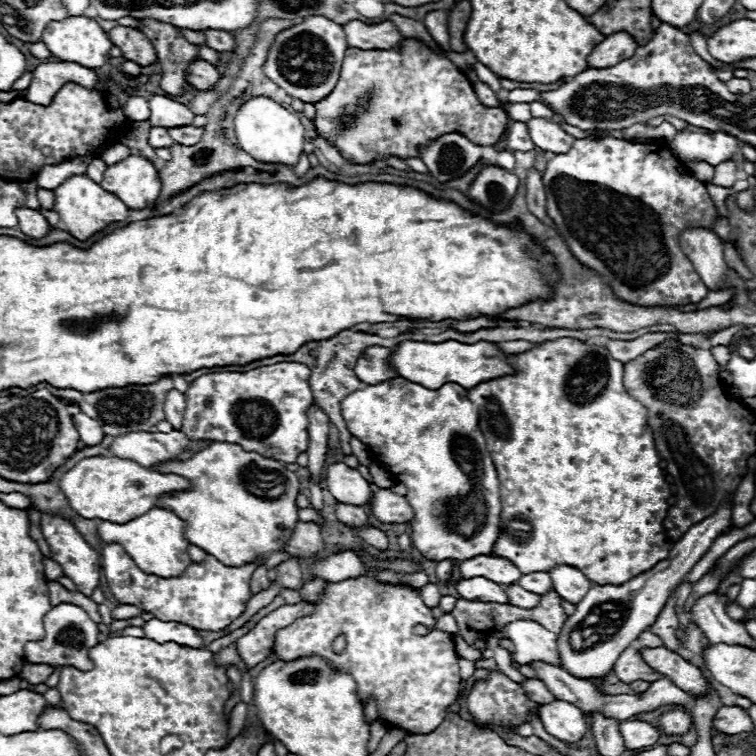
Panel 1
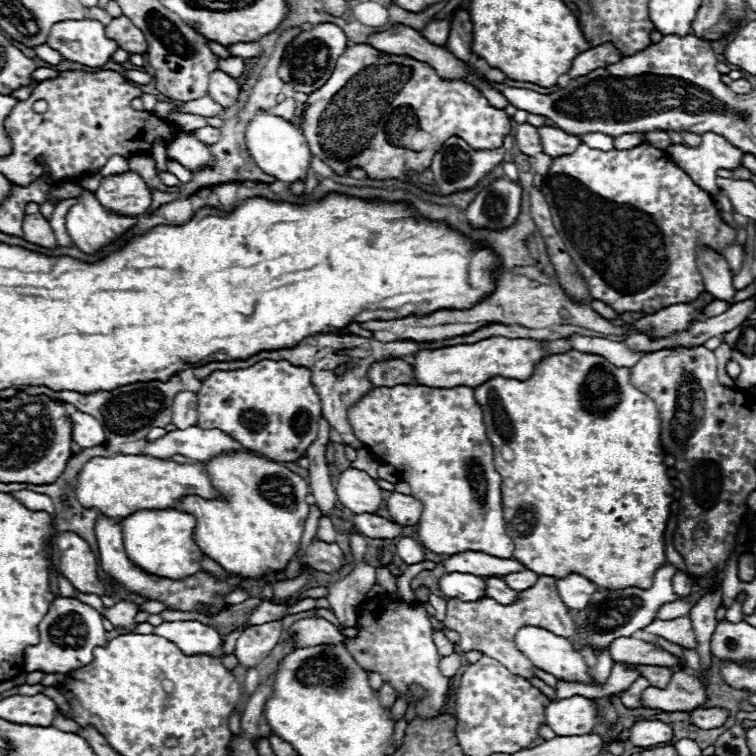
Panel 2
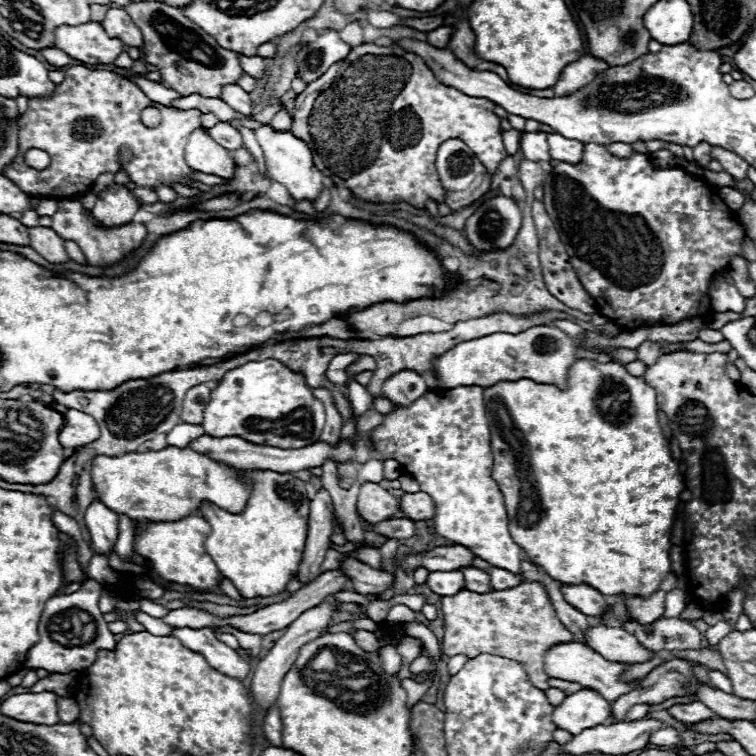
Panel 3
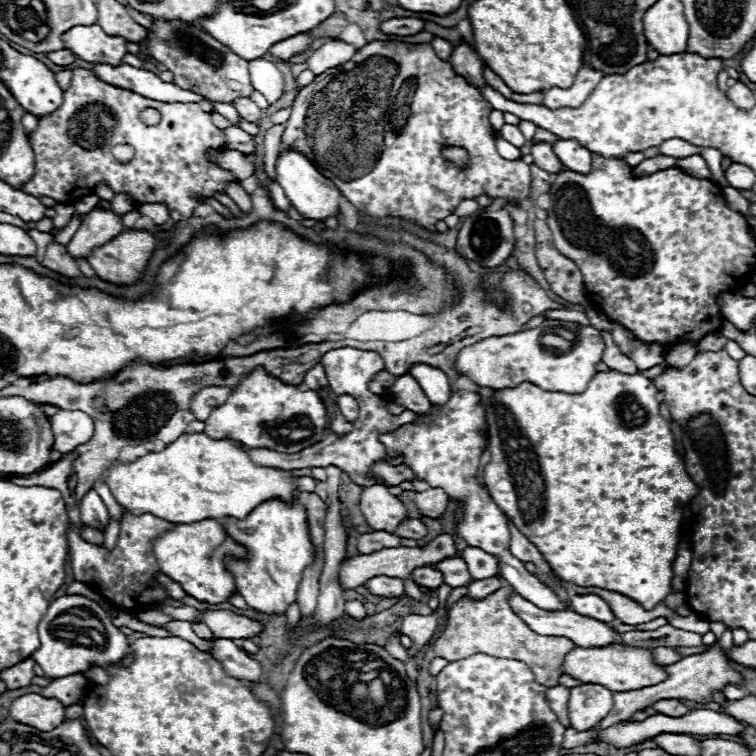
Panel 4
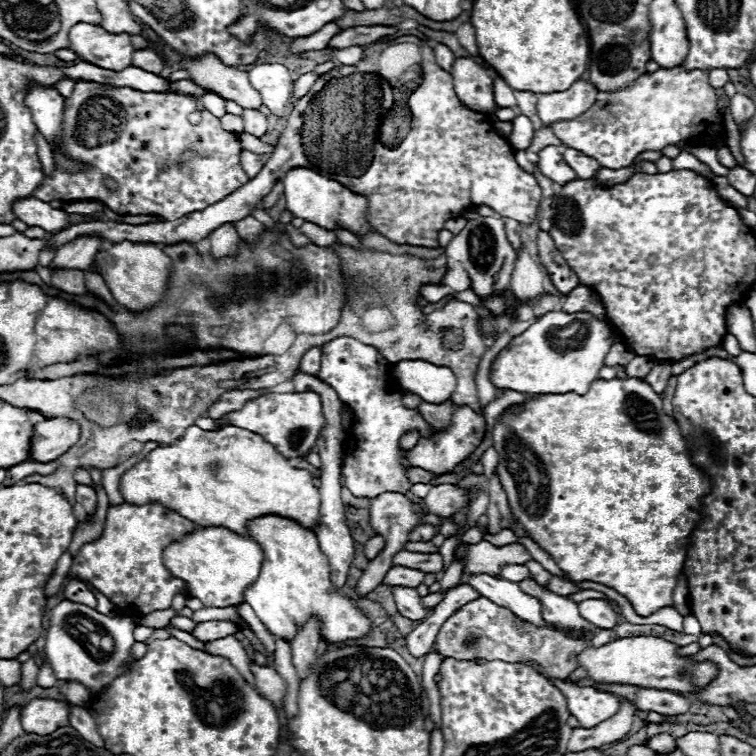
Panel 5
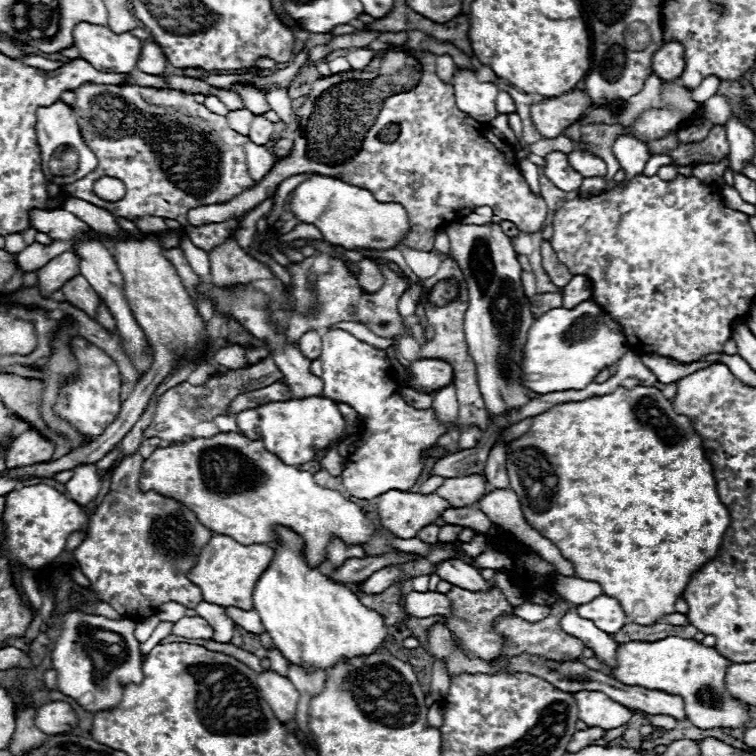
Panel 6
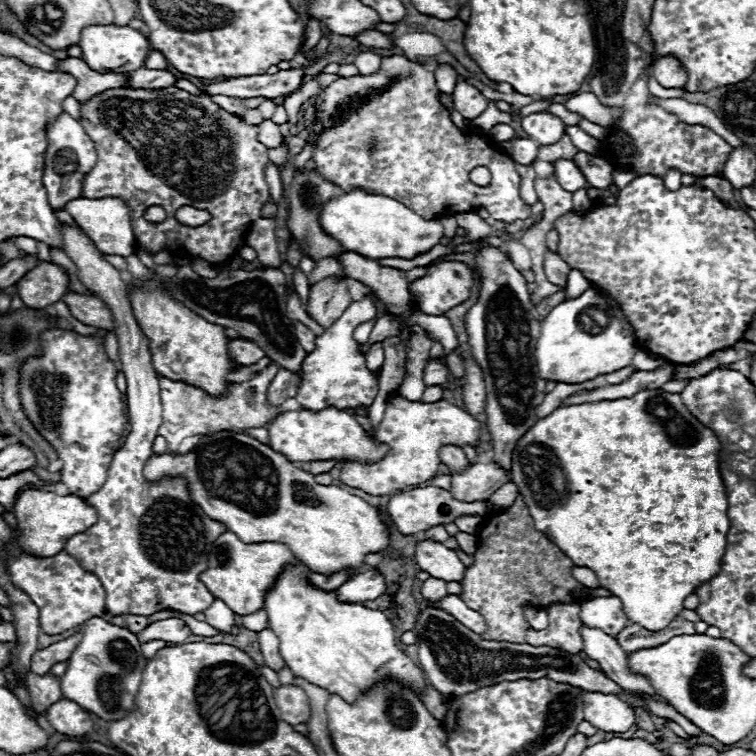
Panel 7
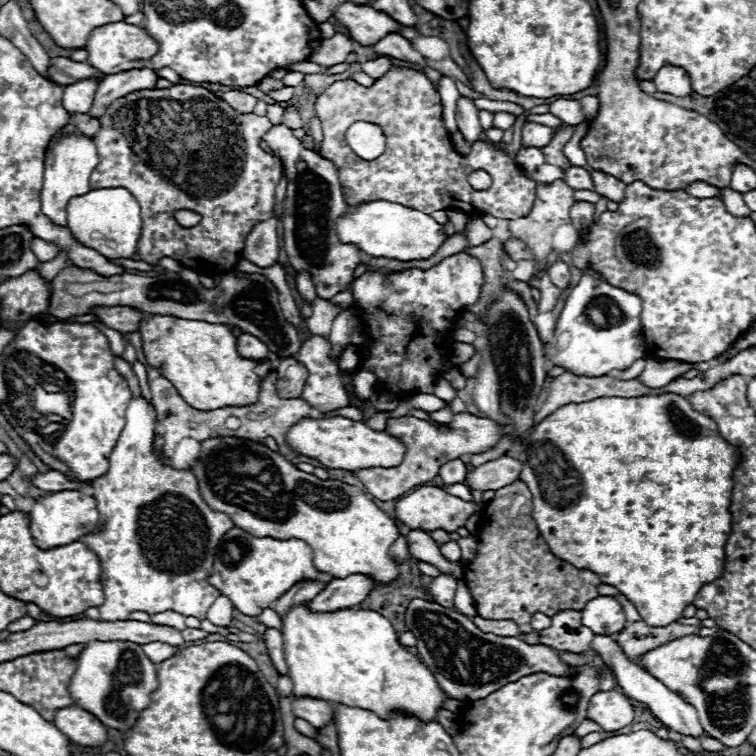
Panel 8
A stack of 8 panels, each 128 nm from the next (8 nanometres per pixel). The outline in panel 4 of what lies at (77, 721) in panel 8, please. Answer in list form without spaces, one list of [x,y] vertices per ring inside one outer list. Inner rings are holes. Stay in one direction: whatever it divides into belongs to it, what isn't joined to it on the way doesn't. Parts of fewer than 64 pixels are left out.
[[[24,694],[12,702],[10,718],[26,726],[40,728],[42,732],[50,732],[66,720],[64,710],[66,706],[54,698],[44,698],[40,694]]]

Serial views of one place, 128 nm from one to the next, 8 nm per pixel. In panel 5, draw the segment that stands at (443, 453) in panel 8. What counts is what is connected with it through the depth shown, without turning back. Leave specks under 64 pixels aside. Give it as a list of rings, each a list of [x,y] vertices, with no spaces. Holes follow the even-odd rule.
[[[340,336],[340,338],[334,338],[322,346],[322,360],[320,360],[318,378],[334,388],[334,392],[340,396],[340,402],[354,408],[352,434],[350,434],[348,450],[344,454],[344,464],[342,464],[342,480],[344,480],[344,486],[358,498],[372,498],[372,496],[378,496],[380,492],[404,492],[406,494],[410,490],[412,482],[408,480],[406,468],[402,464],[404,456],[400,450],[400,438],[412,430],[418,430],[420,436],[434,434],[434,430],[420,416],[418,410],[408,410],[402,404],[400,386],[398,386],[396,378],[390,376],[390,370],[392,370],[392,364],[380,354],[378,348],[362,344],[356,338]]]

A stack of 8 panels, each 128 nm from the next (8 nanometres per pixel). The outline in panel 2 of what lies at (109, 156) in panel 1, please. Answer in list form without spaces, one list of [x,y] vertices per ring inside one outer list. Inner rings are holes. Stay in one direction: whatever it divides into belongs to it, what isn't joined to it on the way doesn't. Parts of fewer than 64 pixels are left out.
[[[112,156],[106,166],[100,170],[102,176],[112,176],[112,174],[120,174],[120,172],[126,172],[128,170],[128,164],[122,156]]]

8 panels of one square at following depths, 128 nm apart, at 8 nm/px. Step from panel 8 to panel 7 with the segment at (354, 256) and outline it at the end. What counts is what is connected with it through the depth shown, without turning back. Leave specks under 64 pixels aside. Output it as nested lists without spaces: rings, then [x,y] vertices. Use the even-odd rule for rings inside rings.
[[[264,120],[264,122],[260,122],[258,140],[260,140],[266,148],[278,148],[278,144],[282,144],[280,126],[278,126],[278,124],[274,124],[272,120]],[[304,168],[304,170],[300,170],[298,176],[294,176],[294,180],[288,188],[288,200],[290,200],[288,230],[290,230],[292,238],[300,244],[298,252],[302,256],[308,256],[312,260],[322,260],[322,258],[338,258],[344,252],[340,242],[330,238],[320,228],[320,204],[324,204],[324,200],[332,200],[332,196],[336,196],[336,192],[338,192],[338,186],[334,182],[326,180],[324,176],[320,176],[314,168]]]

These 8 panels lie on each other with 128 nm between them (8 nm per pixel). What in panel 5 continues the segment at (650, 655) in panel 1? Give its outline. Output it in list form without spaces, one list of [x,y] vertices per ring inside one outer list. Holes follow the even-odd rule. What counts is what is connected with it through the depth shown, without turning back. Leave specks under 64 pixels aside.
[[[462,574],[460,584],[472,586],[480,596],[492,600],[494,604],[508,608],[510,612],[520,616],[524,622],[532,622],[536,626],[550,626],[542,620],[540,600],[524,594],[516,582],[498,580],[498,578],[492,578],[488,574],[474,574],[474,576]]]

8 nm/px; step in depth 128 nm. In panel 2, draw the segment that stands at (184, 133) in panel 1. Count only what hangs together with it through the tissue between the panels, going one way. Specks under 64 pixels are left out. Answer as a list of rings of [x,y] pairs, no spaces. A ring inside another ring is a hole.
[[[204,126],[204,128],[198,128],[194,130],[194,134],[206,142],[206,144],[214,144],[216,140],[220,140],[220,130],[218,128],[212,128],[212,126]]]

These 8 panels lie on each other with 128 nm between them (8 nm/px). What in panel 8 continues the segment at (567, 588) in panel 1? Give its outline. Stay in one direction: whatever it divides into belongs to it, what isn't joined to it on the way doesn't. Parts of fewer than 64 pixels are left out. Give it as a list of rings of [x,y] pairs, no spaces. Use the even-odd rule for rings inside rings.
[[[596,596],[582,610],[582,624],[588,626],[594,634],[614,634],[624,628],[624,610],[620,602],[612,596]]]

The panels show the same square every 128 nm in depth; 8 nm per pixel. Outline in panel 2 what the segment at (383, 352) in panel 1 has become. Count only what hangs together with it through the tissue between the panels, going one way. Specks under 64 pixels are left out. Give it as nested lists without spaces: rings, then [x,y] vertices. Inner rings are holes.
[[[400,358],[372,364],[372,368],[368,370],[368,378],[374,386],[386,386],[386,388],[392,388],[396,384],[418,386],[412,366]]]

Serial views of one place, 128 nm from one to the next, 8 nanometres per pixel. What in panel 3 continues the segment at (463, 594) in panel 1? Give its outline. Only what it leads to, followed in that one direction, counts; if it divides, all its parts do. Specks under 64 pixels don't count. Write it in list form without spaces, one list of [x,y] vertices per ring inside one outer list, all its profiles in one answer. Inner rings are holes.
[[[430,572],[428,574],[428,588],[440,596],[452,596],[460,590],[464,590],[464,578],[462,572]]]

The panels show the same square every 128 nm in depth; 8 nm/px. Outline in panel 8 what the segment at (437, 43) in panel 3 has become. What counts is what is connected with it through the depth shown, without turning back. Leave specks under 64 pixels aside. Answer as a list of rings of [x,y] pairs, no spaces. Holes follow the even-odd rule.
[[[442,76],[440,84],[438,84],[438,94],[440,94],[440,104],[442,104],[442,120],[444,120],[444,128],[454,134],[458,130],[456,126],[456,104],[458,104],[458,90],[452,78]]]

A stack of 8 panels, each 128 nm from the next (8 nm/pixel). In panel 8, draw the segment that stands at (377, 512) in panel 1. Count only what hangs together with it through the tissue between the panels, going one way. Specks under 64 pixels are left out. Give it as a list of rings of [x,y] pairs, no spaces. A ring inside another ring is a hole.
[[[502,456],[498,460],[492,460],[492,462],[486,462],[486,464],[474,468],[466,476],[464,484],[470,488],[476,488],[480,492],[486,492],[486,490],[504,488],[504,486],[516,482],[518,478],[520,478],[520,460]]]

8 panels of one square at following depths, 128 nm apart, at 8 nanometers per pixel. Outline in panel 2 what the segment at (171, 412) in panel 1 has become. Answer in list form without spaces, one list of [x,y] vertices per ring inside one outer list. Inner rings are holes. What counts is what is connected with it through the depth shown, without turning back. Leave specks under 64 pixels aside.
[[[180,392],[172,406],[172,424],[176,428],[190,428],[198,420],[198,394],[196,392]]]

